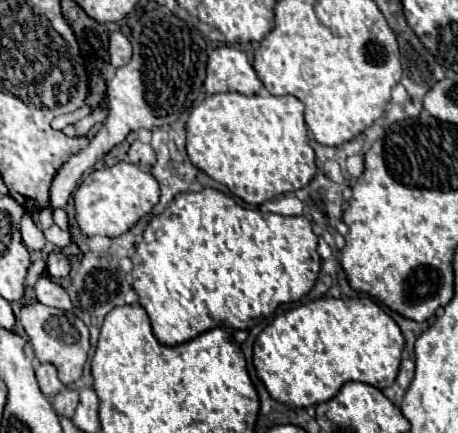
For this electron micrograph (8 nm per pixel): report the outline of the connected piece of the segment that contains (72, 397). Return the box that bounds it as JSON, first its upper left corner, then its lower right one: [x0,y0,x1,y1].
[53,389,79,417]

